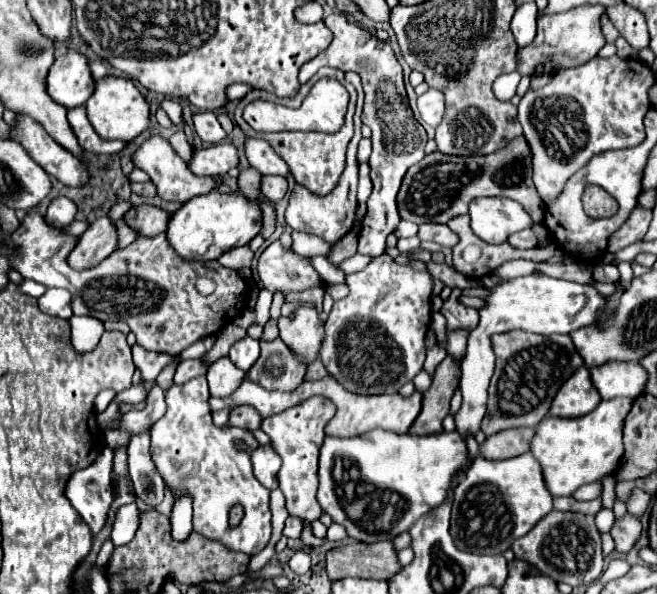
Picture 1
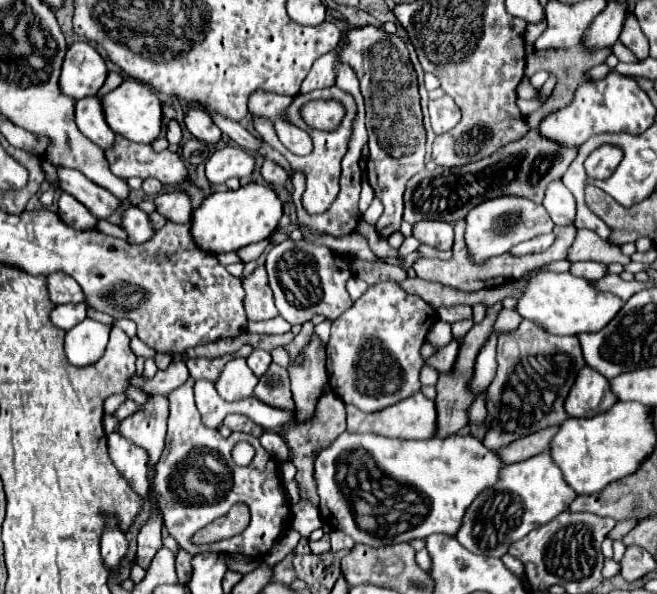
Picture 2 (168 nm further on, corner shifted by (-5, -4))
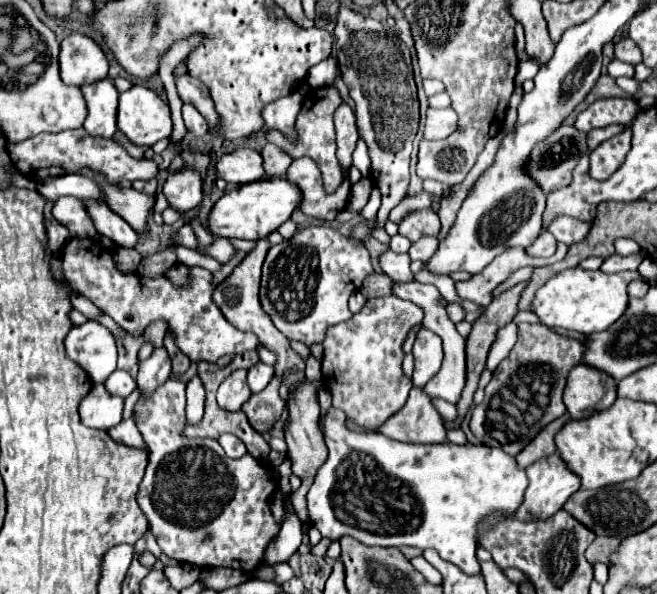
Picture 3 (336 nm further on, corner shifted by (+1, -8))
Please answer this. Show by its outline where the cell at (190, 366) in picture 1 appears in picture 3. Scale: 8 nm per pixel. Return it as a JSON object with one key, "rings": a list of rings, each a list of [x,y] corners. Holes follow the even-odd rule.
{"rings":[[[114,370],[114,372],[106,378],[104,386],[106,386],[106,390],[108,390],[110,394],[126,398],[126,396],[136,388],[136,382],[134,382],[134,378],[132,378],[128,372],[124,372],[124,370]]]}

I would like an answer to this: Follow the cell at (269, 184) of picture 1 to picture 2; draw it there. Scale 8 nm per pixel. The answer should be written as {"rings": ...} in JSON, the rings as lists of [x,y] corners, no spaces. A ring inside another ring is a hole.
{"rings":[[[264,160],[260,174],[262,174],[264,182],[266,184],[272,184],[272,186],[286,186],[286,182],[288,182],[286,170],[280,168],[278,164],[274,164],[272,160]]]}

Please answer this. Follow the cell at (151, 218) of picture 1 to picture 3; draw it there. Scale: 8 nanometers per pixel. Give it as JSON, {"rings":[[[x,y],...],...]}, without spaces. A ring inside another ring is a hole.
{"rings":[[[180,168],[164,182],[164,194],[178,212],[188,212],[202,200],[202,176],[192,168]]]}

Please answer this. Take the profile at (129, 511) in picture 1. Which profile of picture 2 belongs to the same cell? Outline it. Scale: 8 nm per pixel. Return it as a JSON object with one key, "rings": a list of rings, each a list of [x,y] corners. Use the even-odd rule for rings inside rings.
{"rings":[[[120,434],[108,436],[108,454],[118,472],[126,476],[130,488],[134,488],[138,496],[148,496],[148,480],[146,480],[148,454],[140,446],[122,438]]]}

